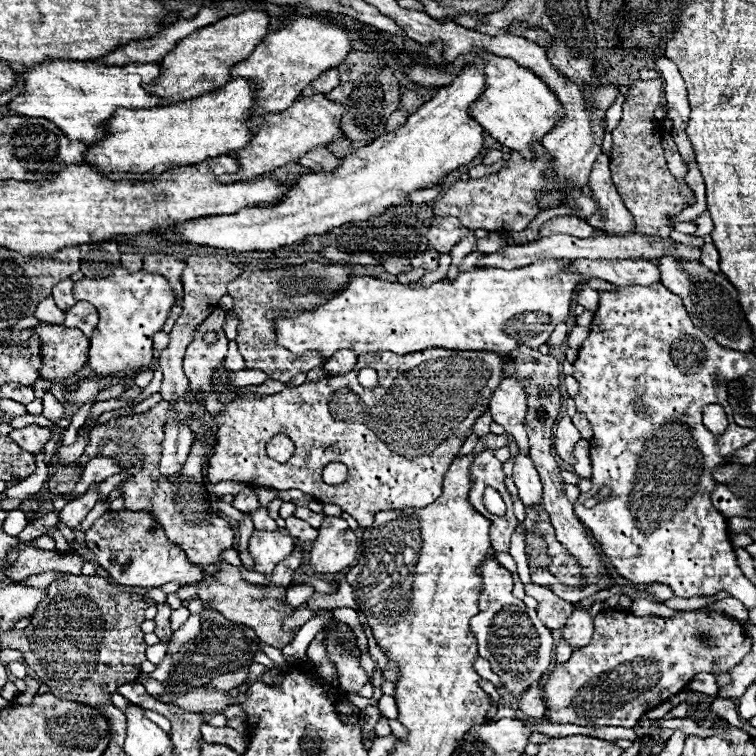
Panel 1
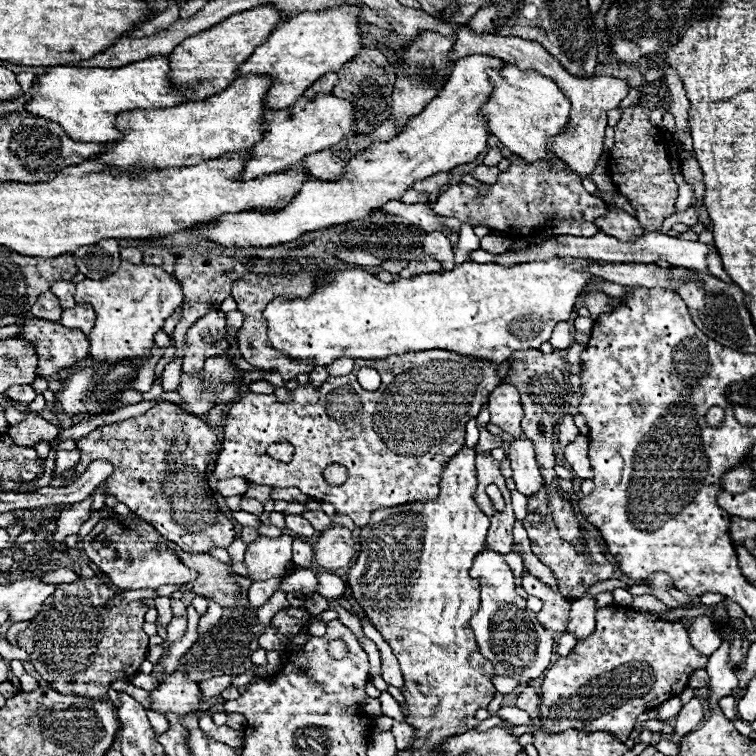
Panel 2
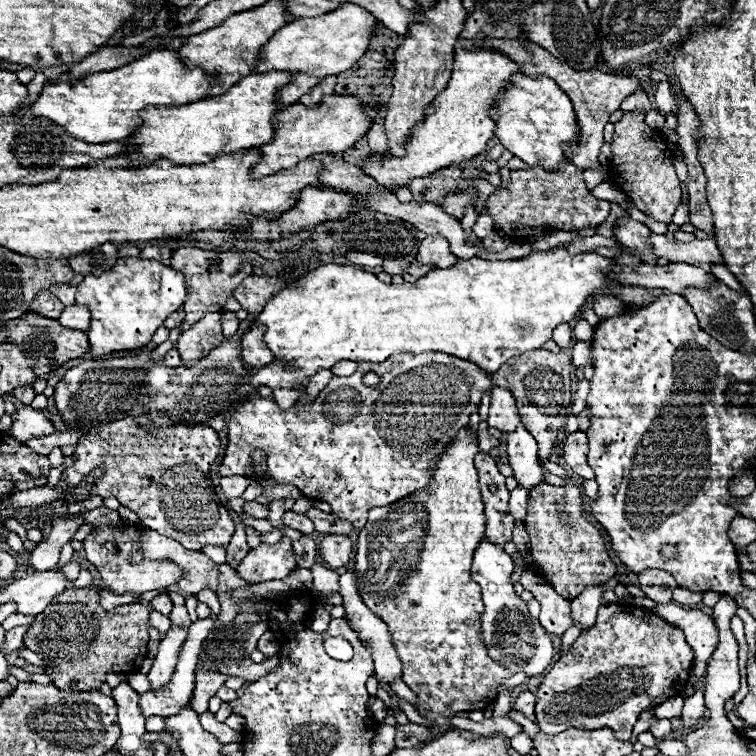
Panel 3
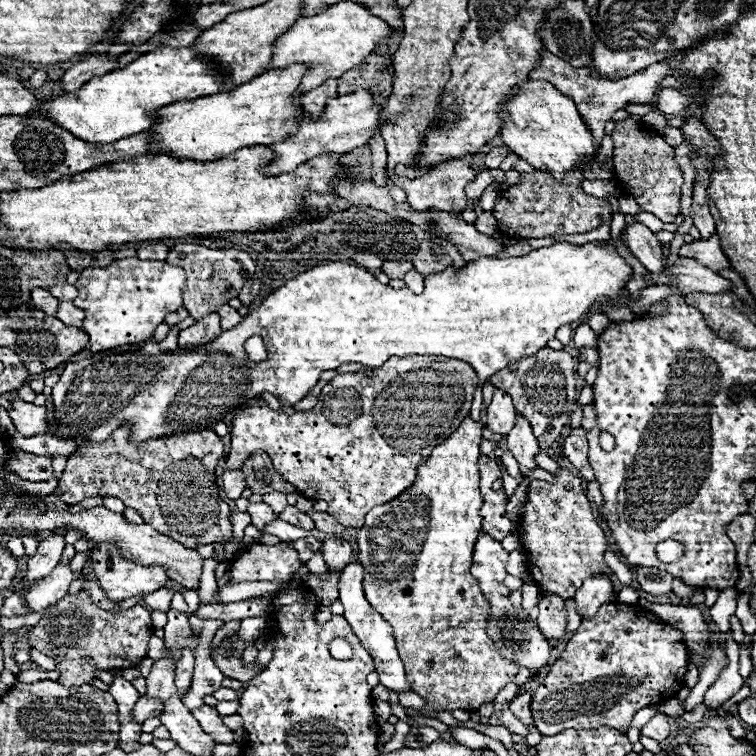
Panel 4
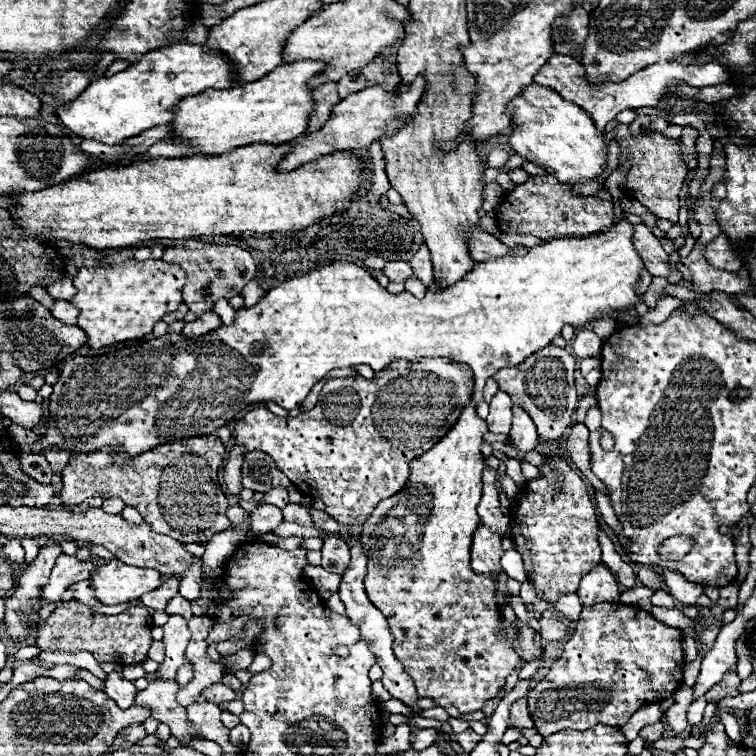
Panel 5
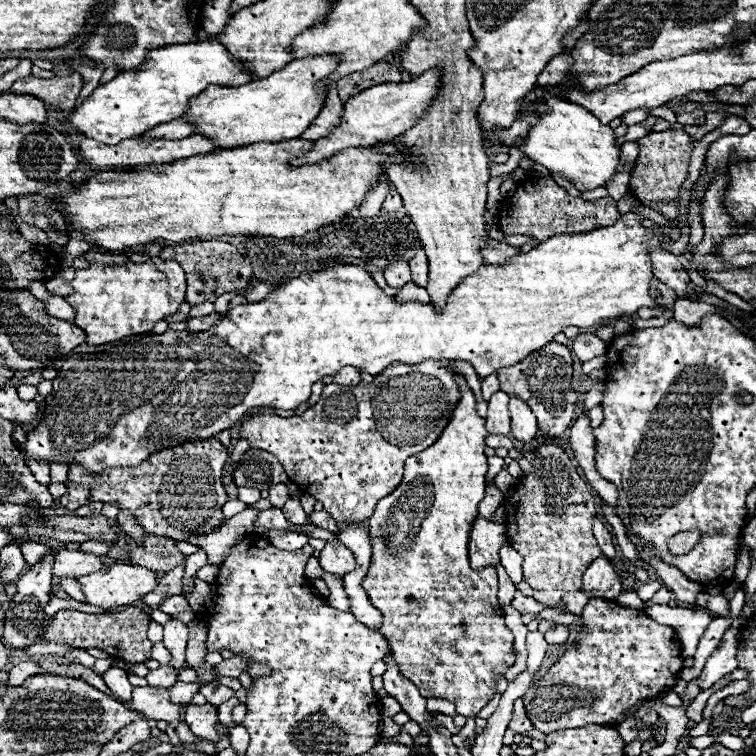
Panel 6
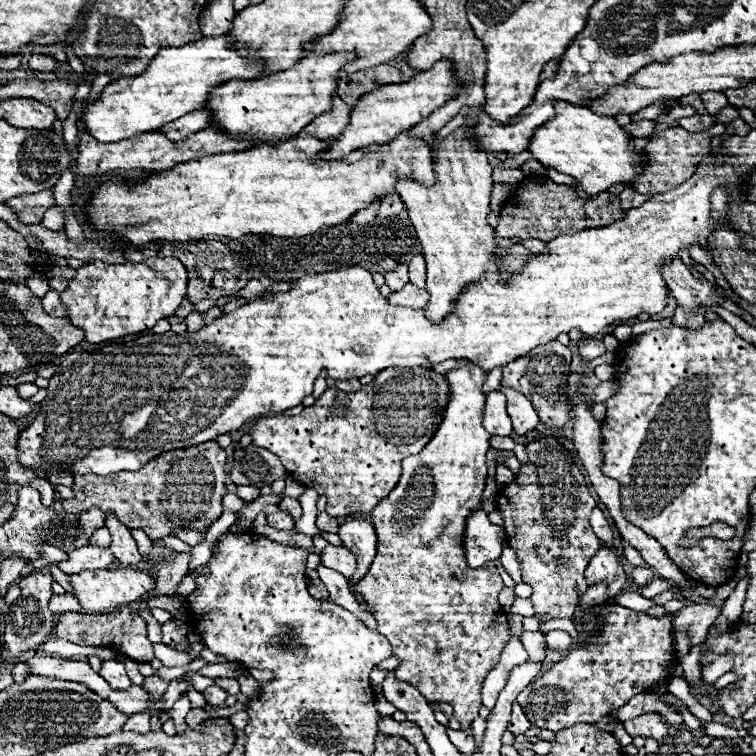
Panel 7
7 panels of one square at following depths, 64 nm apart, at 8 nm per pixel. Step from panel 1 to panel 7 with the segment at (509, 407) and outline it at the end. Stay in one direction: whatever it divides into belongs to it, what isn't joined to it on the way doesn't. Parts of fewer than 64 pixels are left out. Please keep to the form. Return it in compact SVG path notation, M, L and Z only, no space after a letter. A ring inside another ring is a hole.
M494 390L486 394L486 408L484 408L482 424L490 434L496 434L496 436L512 434L510 416L506 414L506 398L502 392Z

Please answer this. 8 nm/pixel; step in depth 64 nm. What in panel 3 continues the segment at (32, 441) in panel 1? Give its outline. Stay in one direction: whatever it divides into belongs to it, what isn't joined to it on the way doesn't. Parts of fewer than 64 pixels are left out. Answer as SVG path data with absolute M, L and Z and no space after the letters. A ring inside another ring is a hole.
M20 406L12 414L12 436L20 442L26 442L30 438L40 438L56 432L52 422L42 414L42 410L36 410L32 406Z

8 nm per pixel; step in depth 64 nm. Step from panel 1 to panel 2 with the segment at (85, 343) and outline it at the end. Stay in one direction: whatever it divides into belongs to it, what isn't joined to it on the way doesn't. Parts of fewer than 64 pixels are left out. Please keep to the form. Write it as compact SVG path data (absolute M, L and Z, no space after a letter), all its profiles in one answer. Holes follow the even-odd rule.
M40 318L26 320L16 336L28 340L30 344L36 344L36 356L40 360L36 368L38 376L60 374L64 368L84 360L90 348L84 332L68 330L60 322Z

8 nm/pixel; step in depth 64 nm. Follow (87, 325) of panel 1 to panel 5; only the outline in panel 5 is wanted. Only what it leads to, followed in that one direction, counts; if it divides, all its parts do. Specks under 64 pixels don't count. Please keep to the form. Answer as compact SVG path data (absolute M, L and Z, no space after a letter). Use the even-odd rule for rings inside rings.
M54 300L54 306L50 312L54 318L58 318L64 324L76 324L78 314L80 314L78 308L74 308L68 300Z

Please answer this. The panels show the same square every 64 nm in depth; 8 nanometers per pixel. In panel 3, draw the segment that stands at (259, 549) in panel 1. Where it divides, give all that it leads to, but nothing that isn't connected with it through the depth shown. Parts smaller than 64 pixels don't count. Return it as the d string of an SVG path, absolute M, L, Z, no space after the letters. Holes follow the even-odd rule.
M282 538L278 544L260 544L252 548L238 564L236 572L246 582L262 582L282 580L296 568L298 564L294 558L292 540Z

